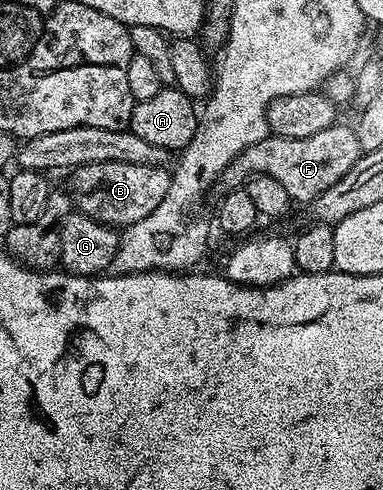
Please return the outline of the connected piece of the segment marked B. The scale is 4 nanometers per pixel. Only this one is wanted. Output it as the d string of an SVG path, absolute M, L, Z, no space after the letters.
M85 164L70 175L69 193L73 206L80 214L104 222L112 228L126 228L145 220L169 192L171 170L167 166L142 166L141 164Z

